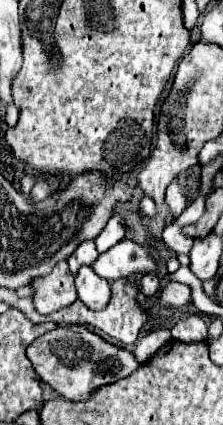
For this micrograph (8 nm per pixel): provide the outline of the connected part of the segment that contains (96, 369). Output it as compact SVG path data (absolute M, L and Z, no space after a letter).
M61 325L45 333L27 347L27 357L31 359L35 371L41 375L45 383L49 383L65 399L73 399L73 401L85 399L89 391L105 383L113 383L117 379L129 377L141 367L133 351L105 341L103 337L99 337L97 333L89 331L83 325Z

